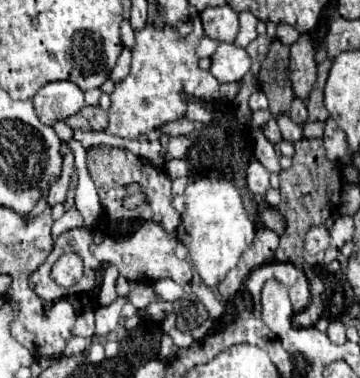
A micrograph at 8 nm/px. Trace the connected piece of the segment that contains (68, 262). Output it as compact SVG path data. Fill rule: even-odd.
M66 253L52 265L52 279L62 287L70 287L82 277L82 269L82 257L78 253Z

